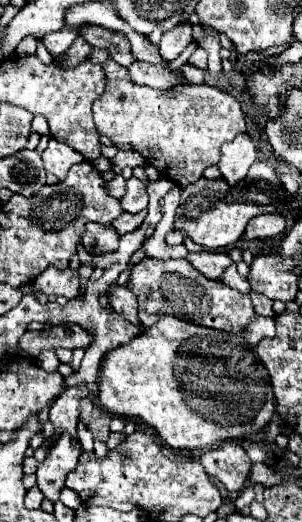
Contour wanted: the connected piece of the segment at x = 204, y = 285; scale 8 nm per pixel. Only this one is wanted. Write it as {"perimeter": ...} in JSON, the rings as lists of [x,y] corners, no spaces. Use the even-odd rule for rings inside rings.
{"perimeter":[[[143,258],[133,268],[131,278],[125,286],[139,300],[139,318],[143,326],[151,326],[159,320],[159,316],[169,314],[191,324],[201,324],[225,332],[241,332],[255,316],[249,294],[231,290],[219,280],[205,278],[197,268],[193,268],[189,260]]]}

